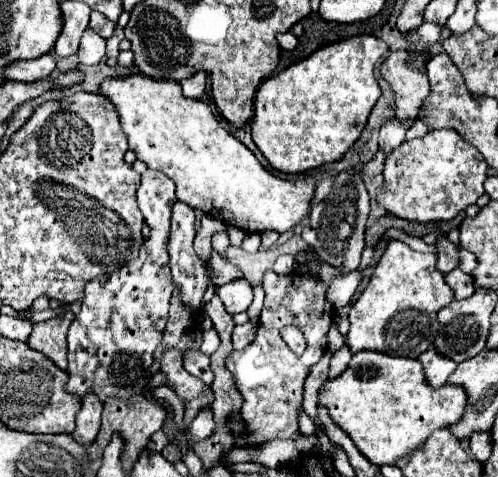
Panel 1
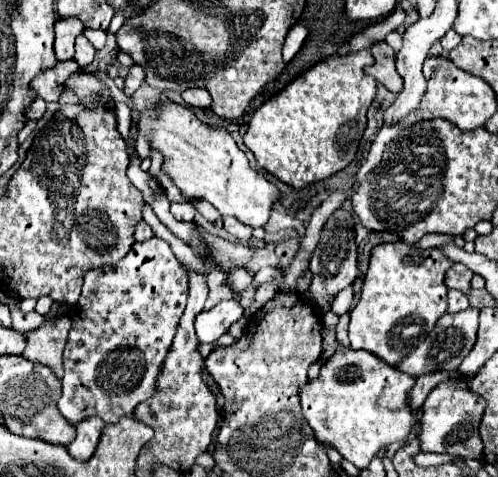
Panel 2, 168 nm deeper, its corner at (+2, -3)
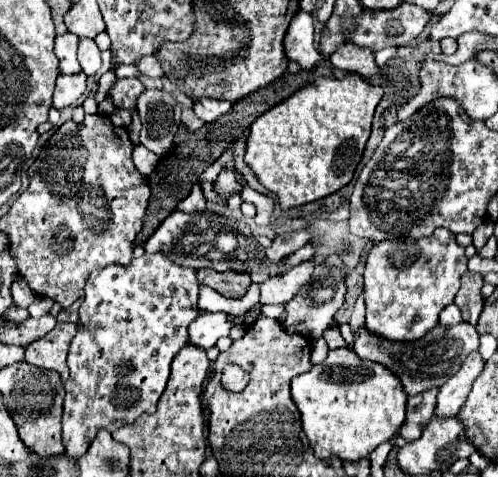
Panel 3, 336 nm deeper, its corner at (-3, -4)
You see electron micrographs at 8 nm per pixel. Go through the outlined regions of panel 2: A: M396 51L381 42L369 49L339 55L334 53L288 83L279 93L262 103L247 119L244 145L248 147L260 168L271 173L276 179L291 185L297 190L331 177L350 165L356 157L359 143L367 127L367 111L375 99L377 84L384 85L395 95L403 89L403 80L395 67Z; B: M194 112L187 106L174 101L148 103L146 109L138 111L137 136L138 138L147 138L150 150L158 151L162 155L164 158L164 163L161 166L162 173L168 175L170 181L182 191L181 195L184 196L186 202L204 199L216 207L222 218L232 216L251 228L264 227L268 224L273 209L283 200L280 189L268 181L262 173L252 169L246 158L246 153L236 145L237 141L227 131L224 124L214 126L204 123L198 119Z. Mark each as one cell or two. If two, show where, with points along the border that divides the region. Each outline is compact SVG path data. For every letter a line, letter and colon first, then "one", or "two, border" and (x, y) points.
A: two, border (369, 50), (372, 55), (372, 63), (367, 65), (363, 71), (370, 75), (377, 83)
B: one

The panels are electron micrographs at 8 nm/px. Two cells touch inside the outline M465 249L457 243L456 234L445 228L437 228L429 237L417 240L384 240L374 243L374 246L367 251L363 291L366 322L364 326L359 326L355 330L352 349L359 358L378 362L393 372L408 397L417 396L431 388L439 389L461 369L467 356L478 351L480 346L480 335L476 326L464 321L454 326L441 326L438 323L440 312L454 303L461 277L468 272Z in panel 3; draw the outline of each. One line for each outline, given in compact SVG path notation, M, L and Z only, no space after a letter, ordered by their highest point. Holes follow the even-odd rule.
M437 228L432 236L415 239L384 240L374 243L367 251L364 270L364 301L367 329L386 340L411 342L429 333L439 321L440 312L454 303L463 274L468 272L465 247L457 243L456 234L445 228Z
M464 321L454 326L441 326L437 323L425 336L411 342L386 340L383 336L370 332L367 325L359 326L355 330L354 338L353 352L363 360L378 362L393 372L393 375L400 380L403 391L408 394L408 397L417 396L431 388L439 389L445 381L461 369L467 356L478 351L480 346L477 327Z

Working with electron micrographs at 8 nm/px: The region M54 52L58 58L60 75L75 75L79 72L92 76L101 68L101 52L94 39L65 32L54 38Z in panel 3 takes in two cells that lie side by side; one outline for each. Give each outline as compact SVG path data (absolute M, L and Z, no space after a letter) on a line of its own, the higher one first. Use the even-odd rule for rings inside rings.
M71 32L56 35L54 38L54 52L58 58L58 72L60 75L75 75L82 72L78 60L79 37Z
M82 37L78 43L78 60L82 71L87 76L92 76L101 68L101 52L94 39Z

